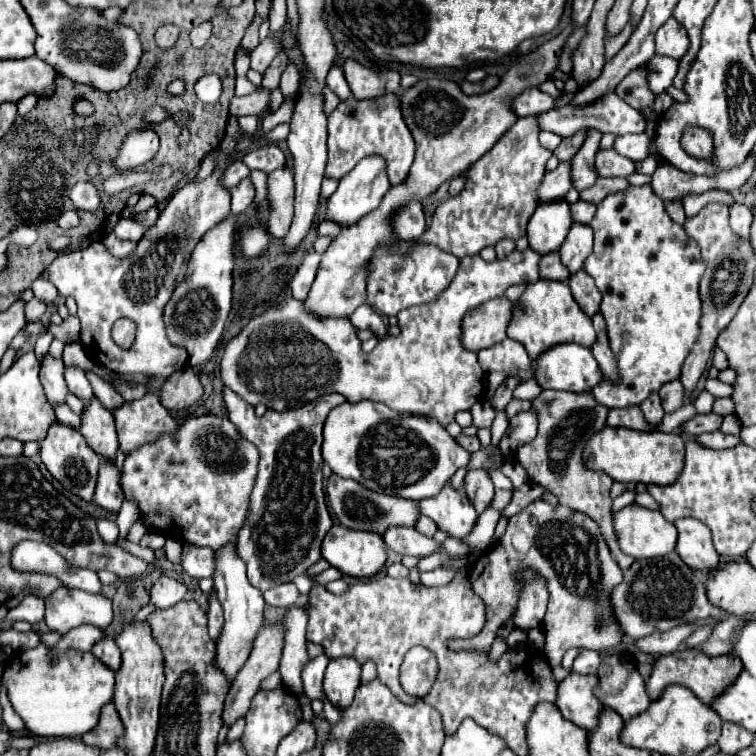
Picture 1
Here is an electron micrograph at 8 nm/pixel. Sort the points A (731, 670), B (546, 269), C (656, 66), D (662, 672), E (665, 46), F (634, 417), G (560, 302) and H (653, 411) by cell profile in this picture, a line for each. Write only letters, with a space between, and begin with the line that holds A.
A D
B
C
E
F
G
H

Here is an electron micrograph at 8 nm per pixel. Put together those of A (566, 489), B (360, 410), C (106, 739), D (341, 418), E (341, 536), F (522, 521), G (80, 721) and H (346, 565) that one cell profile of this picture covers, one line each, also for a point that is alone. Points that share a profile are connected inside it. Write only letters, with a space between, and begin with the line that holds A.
A
B D
C
E H
F
G

